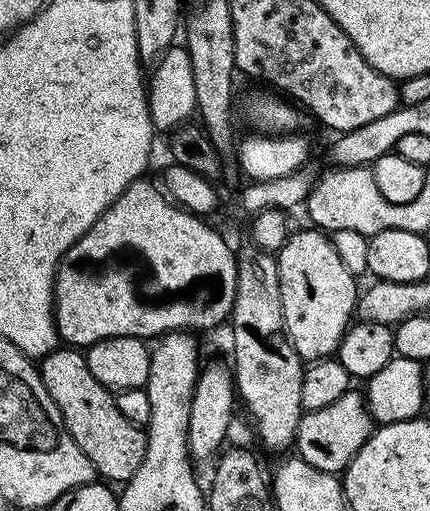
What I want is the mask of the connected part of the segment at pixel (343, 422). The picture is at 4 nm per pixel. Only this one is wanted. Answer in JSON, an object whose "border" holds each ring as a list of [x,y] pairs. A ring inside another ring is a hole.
{"border":[[[350,388],[343,396],[339,396],[339,400],[335,400],[335,404],[302,413],[295,450],[307,464],[328,474],[337,474],[344,471],[359,448],[363,448],[374,429],[375,423],[369,416],[369,407],[362,391],[360,394],[357,388]]]}

